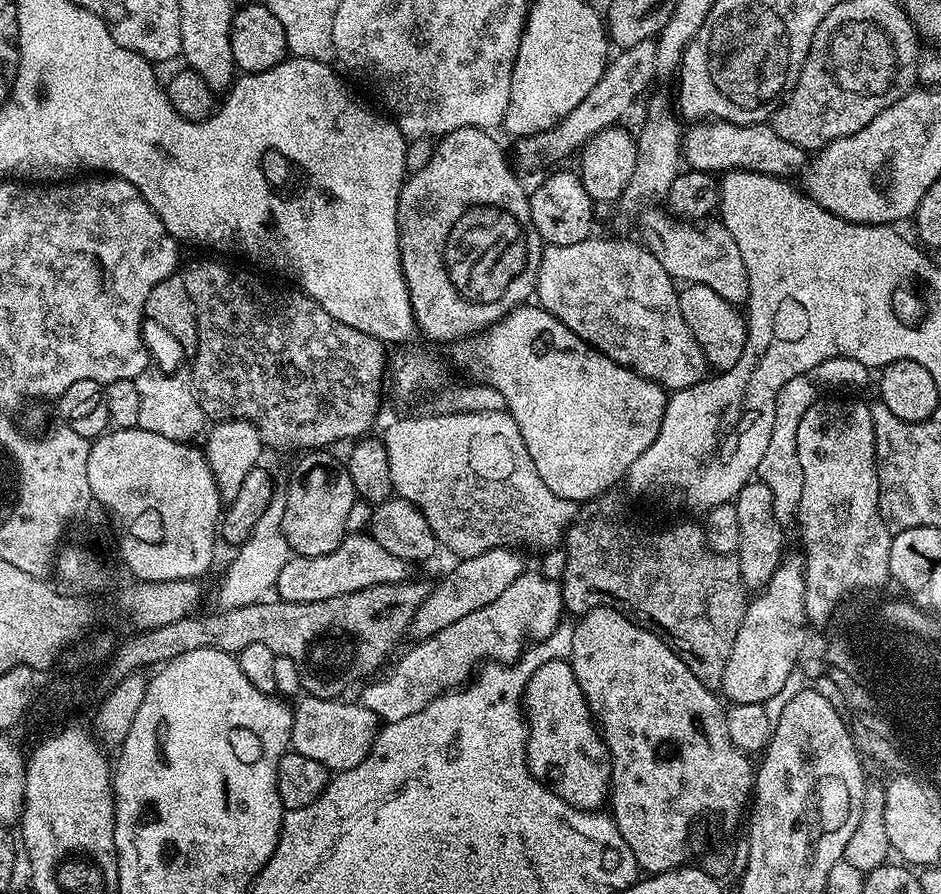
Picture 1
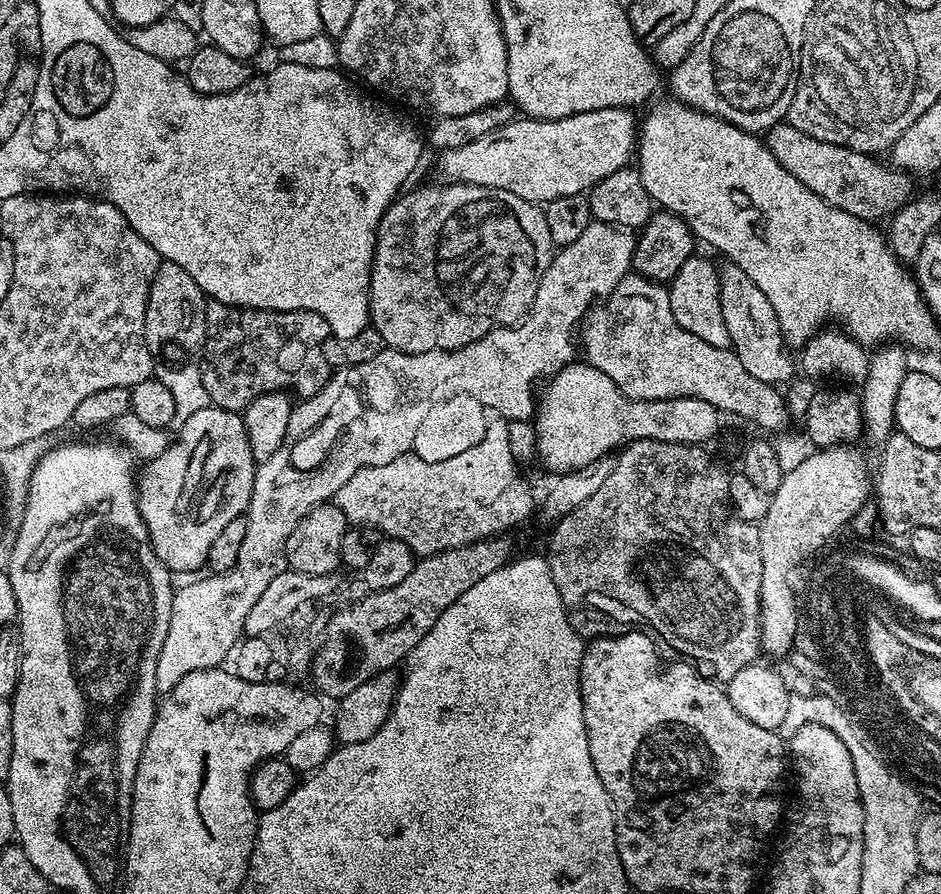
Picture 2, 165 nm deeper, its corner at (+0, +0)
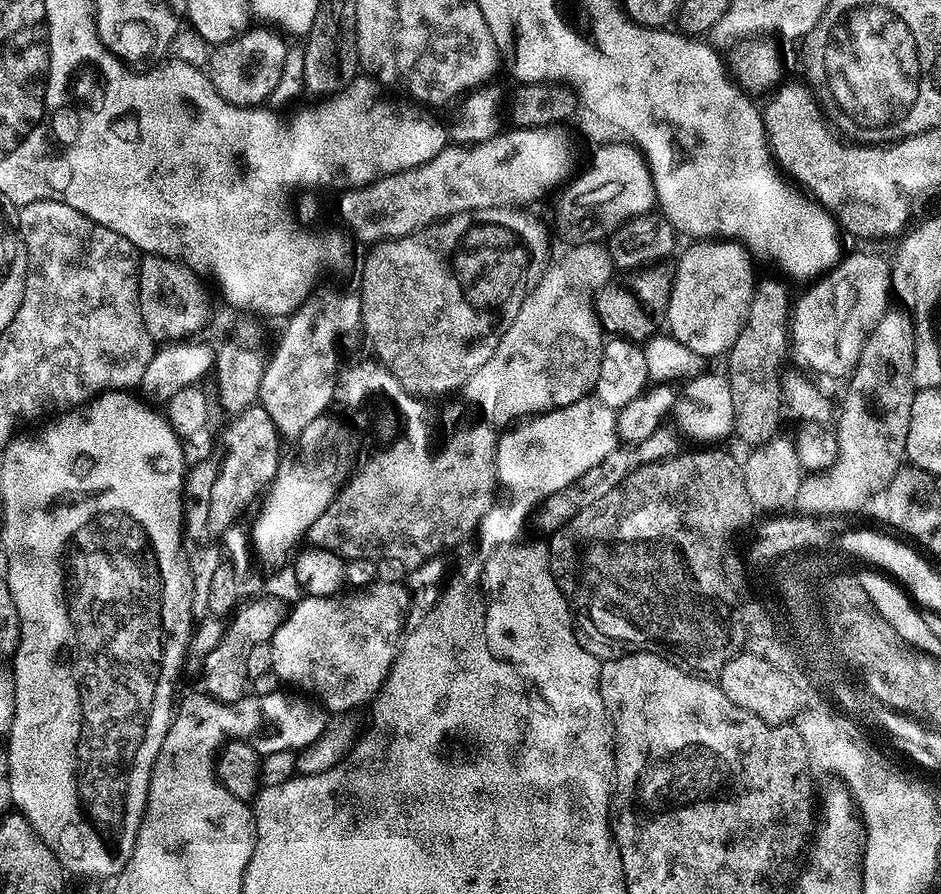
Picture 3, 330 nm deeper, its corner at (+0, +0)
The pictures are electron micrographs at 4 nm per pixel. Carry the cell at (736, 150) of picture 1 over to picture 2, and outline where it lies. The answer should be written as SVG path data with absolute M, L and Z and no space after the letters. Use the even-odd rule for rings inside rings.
M781 122L769 128L766 133L766 143L774 154L774 158L778 158L778 162L782 162L782 166L786 166L786 171L794 174L794 178L798 178L798 182L802 182L806 190L814 190L814 194L818 194L818 198L822 198L827 204L838 210L846 210L846 214L854 214L854 218L859 220L880 222L876 220L882 219L883 216L884 219L891 217L893 212L899 211L904 204L913 199L913 177L887 163L879 164L876 161L879 159L875 155L855 152L846 146L834 146L834 142L818 142L818 138L810 138L810 134L802 134L802 130L798 130L787 122Z

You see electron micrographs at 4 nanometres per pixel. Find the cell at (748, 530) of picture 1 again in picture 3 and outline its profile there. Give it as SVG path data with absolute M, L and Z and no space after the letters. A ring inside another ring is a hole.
M772 276L765 280L757 279L742 334L738 334L734 346L726 354L726 375L730 382L730 394L734 394L734 428L750 446L765 444L778 430L784 359L790 356L790 313L793 303L793 293L788 293L782 281Z

